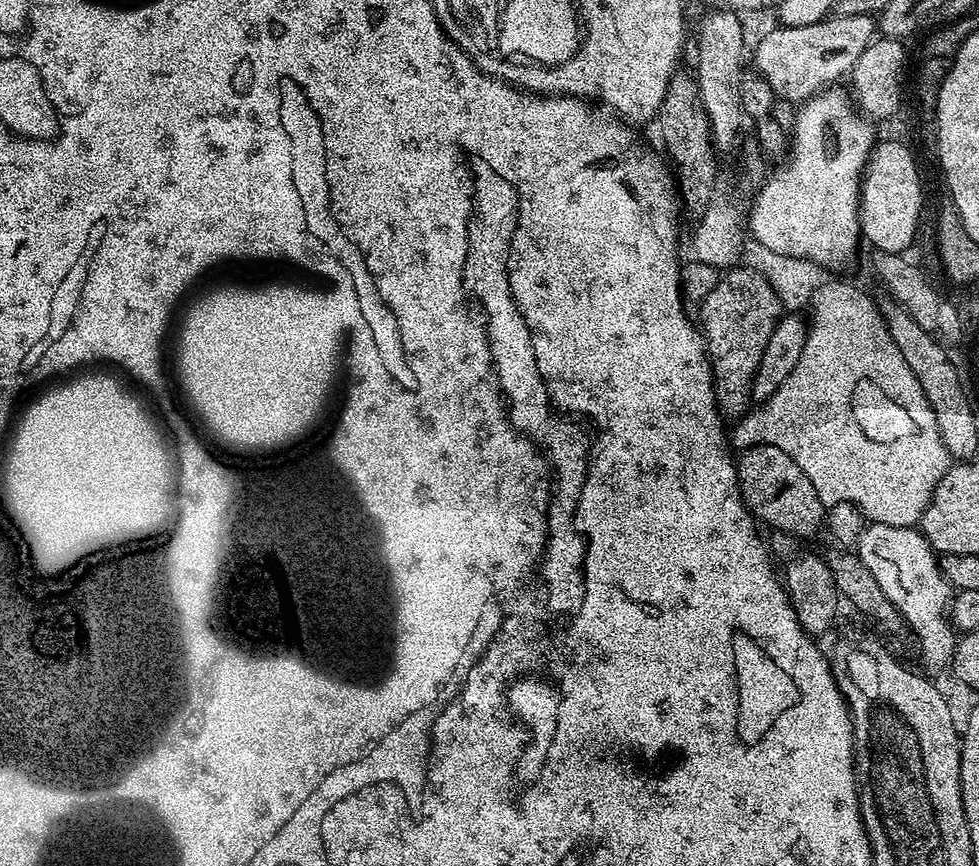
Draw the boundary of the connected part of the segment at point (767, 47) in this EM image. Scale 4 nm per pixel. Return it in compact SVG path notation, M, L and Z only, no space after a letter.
M831 15L820 20L818 23L811 23L810 26L790 27L788 25L776 26L758 44L754 54L756 58L755 71L764 77L772 87L775 95L782 101L796 100L803 101L812 95L813 92L833 85L839 76L847 77L852 67L858 62L858 58L867 50L875 39L878 30L877 23L872 16L868 15Z

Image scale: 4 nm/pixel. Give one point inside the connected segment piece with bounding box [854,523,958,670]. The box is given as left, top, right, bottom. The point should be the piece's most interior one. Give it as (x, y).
(903, 561)

